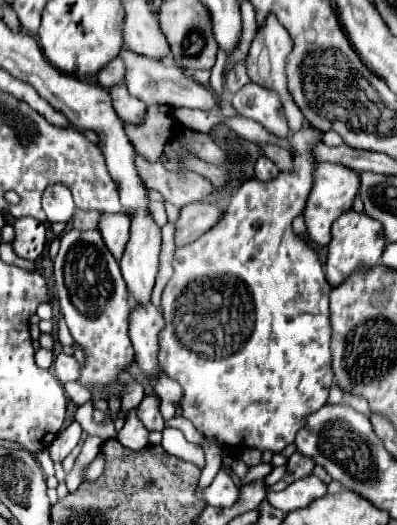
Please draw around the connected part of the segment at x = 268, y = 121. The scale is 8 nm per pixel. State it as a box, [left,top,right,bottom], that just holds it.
[232,82,288,138]

